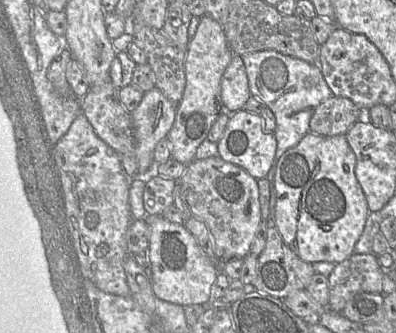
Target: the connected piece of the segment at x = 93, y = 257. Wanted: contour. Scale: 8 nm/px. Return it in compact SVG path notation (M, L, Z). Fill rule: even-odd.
M80 113L67 133L56 143L55 156L65 193L70 230L83 276L106 293L129 296L124 260L128 255L127 230L133 220L129 204L131 178L122 168L120 155L97 135L89 120Z

